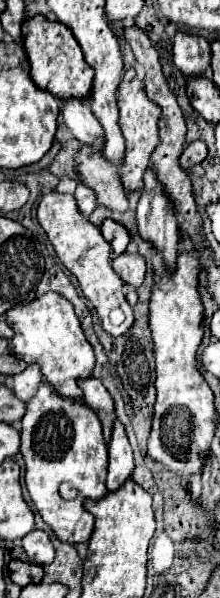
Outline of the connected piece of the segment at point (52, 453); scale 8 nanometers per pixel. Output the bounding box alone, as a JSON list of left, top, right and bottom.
[20,379,134,543]

